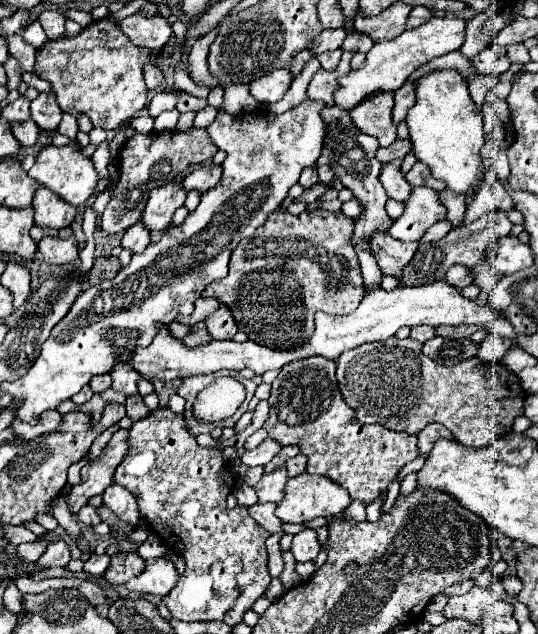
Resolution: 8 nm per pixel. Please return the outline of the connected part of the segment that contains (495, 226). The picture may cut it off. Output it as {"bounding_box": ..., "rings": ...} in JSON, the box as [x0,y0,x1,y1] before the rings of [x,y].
{"bounding_box":[399,212,511,286],"rings":[[[489,212],[485,216],[481,216],[479,220],[467,224],[467,226],[457,226],[453,228],[443,240],[433,242],[433,244],[419,244],[413,260],[403,268],[401,274],[401,282],[399,286],[425,286],[429,282],[435,280],[443,280],[445,272],[449,266],[453,264],[463,264],[467,268],[475,266],[477,262],[481,262],[481,252],[485,250],[485,246],[489,246],[491,242],[495,242],[499,236],[507,236],[511,232],[511,222],[507,218],[507,212]]]}

